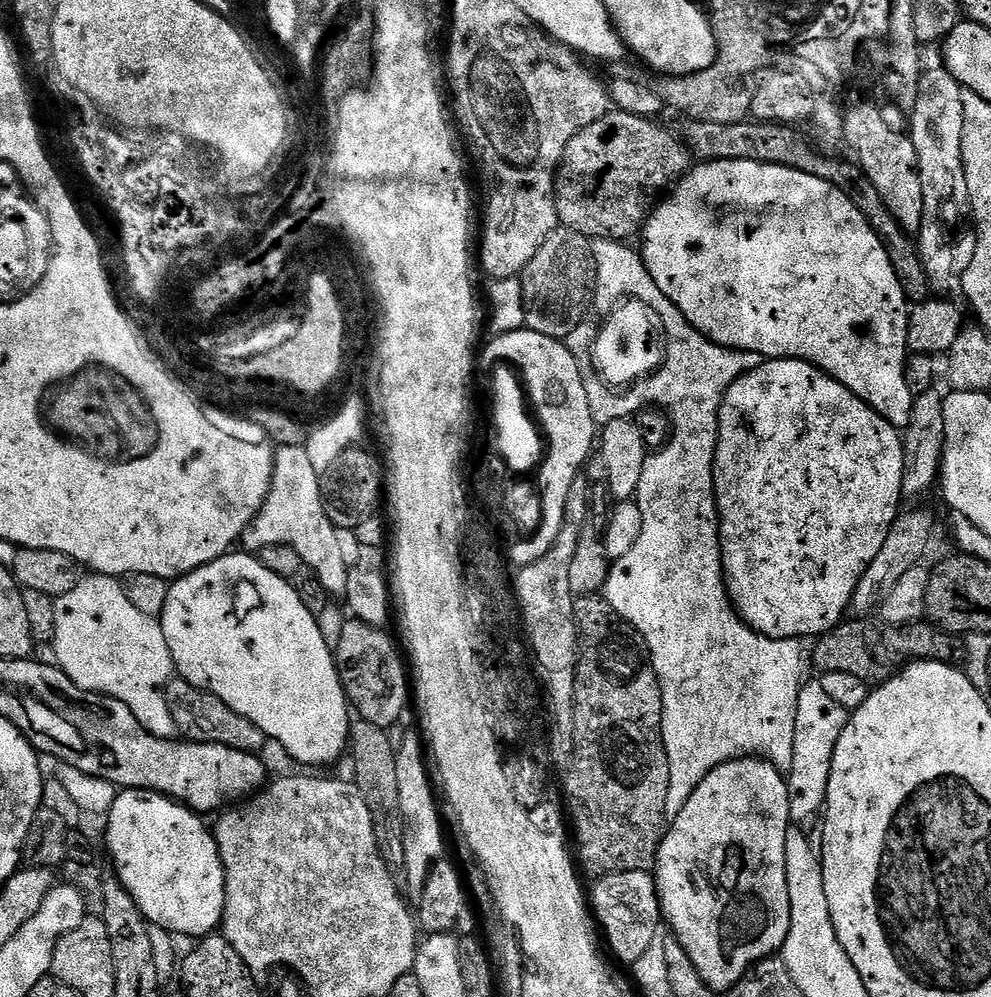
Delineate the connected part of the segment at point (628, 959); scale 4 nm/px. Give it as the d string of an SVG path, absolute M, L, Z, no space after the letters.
M615 872L599 877L590 888L590 908L595 919L604 927L604 936L612 952L625 966L631 966L650 950L654 934L661 931L662 913L656 893L655 879L646 872Z

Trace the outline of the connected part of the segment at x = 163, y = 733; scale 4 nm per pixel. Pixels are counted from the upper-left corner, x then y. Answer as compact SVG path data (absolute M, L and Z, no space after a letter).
M85 575L78 586L70 590L70 594L55 597L55 602L54 660L59 668L82 690L97 692L99 696L109 696L130 706L140 725L150 734L160 736L163 740L173 739L177 735L176 723L170 714L166 689L169 680L173 679L174 665L159 619L138 610L128 599L123 583L115 576Z

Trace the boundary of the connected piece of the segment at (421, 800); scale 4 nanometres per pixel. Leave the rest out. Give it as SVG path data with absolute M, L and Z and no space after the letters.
M419 731L416 732L405 734L404 745L399 745L396 754L396 765L398 798L406 829L406 871L413 881L420 882L427 877L432 865L443 857L440 855L444 852L444 828L440 825L440 812L436 809L435 798L432 797L432 784L428 781L428 772L424 769L424 752L420 749L422 736Z

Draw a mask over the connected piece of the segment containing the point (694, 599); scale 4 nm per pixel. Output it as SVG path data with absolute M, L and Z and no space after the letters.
M592 240L592 249L596 259L595 303L603 306L623 295L633 295L635 298L644 297L648 304L655 305L663 317L663 325L668 327L668 332L672 332L673 351L672 356L668 356L668 368L664 368L659 376L652 379L652 384L644 384L644 388L639 388L629 400L615 404L614 416L615 419L623 422L635 417L637 415L635 412L640 412L643 408L650 407L651 404L657 404L668 415L668 420L672 423L672 441L661 452L656 452L653 456L649 455L645 459L642 466L642 482L638 482L638 490L634 497L634 501L642 512L641 537L638 538L637 545L625 557L615 561L609 567L602 595L614 612L622 618L626 618L626 622L630 622L639 630L642 638L648 644L648 651L652 653L652 665L660 680L660 693L664 707L664 717L660 723L660 736L664 741L664 749L670 762L670 790L666 794L666 814L669 821L674 821L678 818L678 814L682 814L682 806L686 806L686 802L690 798L690 794L694 794L698 782L702 782L702 778L706 778L706 774L710 774L710 770L722 766L728 760L742 760L757 756L781 770L786 770L791 766L794 758L794 722L798 718L798 694L802 683L802 677L800 677L800 646L802 644L800 640L771 640L768 636L761 636L759 632L749 628L741 620L740 613L732 607L728 595L728 585L724 583L724 563L720 560L720 512L716 509L716 487L714 486L714 458L720 433L720 407L732 383L738 377L746 375L747 372L753 372L762 363L762 358L753 352L737 352L735 348L723 348L721 344L707 340L700 331L689 324L688 319L676 309L674 302L670 302L670 298L666 298L666 294L662 294L662 290L658 290L654 278L650 278L648 267L644 264L643 255L637 249L635 252L634 249L628 247L632 246L619 240Z

